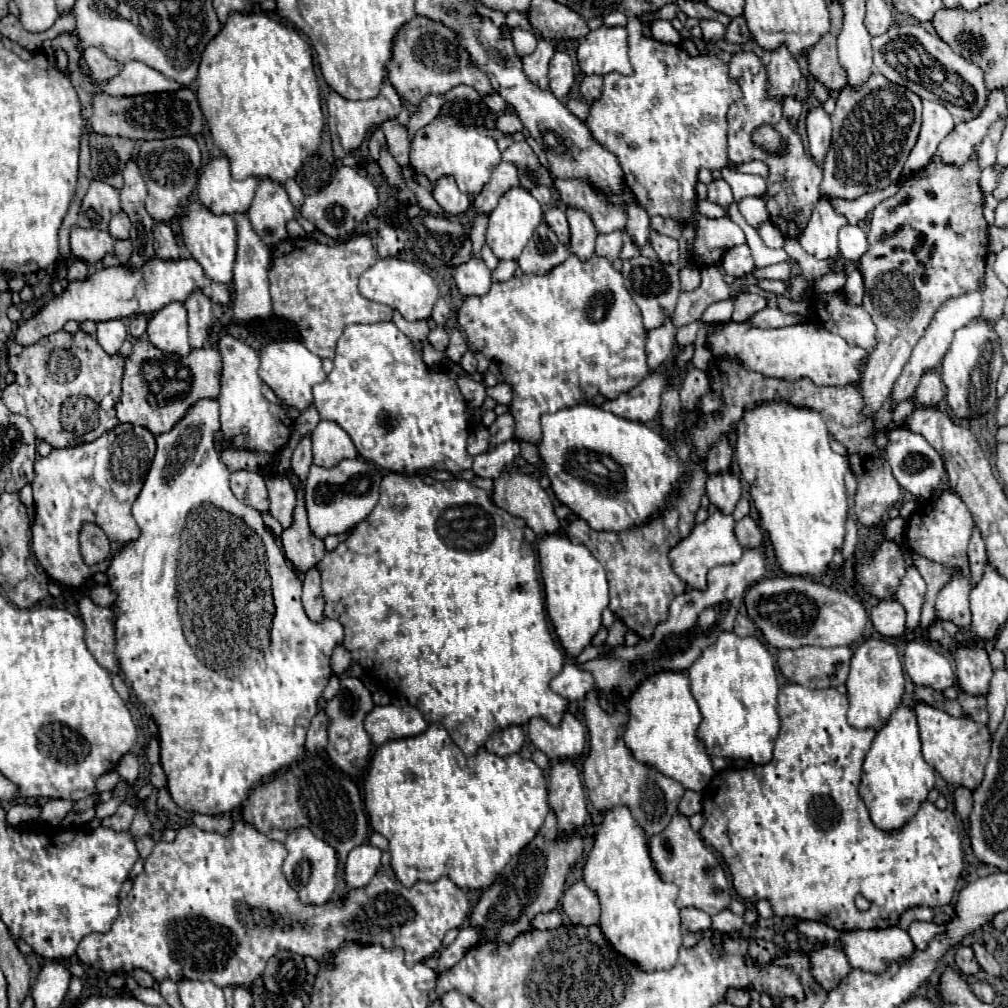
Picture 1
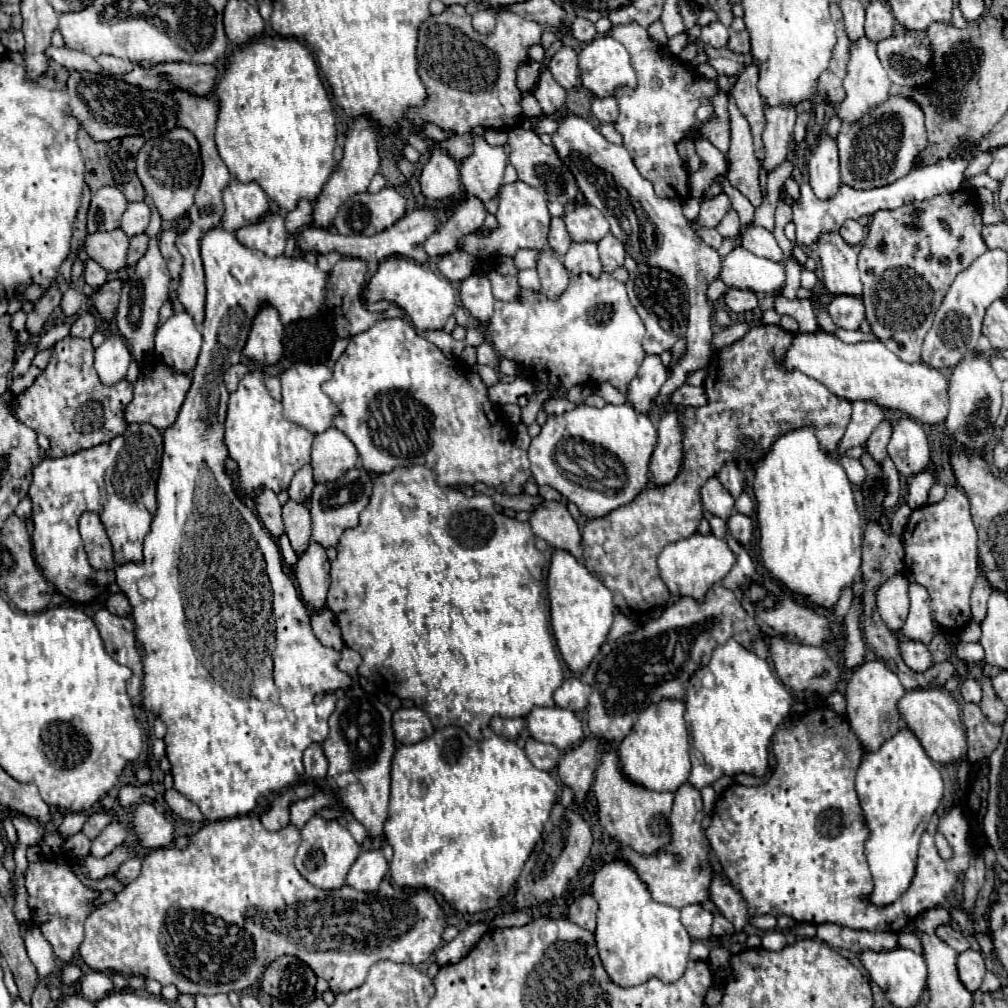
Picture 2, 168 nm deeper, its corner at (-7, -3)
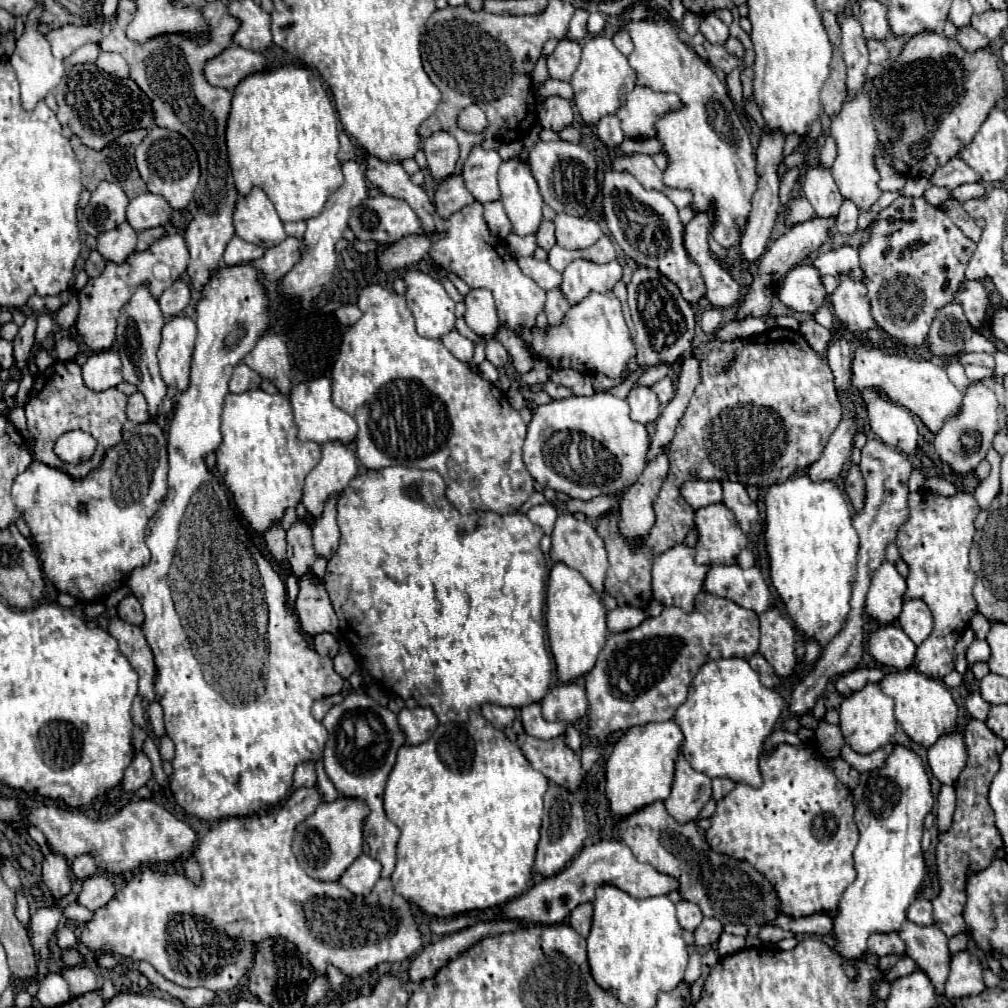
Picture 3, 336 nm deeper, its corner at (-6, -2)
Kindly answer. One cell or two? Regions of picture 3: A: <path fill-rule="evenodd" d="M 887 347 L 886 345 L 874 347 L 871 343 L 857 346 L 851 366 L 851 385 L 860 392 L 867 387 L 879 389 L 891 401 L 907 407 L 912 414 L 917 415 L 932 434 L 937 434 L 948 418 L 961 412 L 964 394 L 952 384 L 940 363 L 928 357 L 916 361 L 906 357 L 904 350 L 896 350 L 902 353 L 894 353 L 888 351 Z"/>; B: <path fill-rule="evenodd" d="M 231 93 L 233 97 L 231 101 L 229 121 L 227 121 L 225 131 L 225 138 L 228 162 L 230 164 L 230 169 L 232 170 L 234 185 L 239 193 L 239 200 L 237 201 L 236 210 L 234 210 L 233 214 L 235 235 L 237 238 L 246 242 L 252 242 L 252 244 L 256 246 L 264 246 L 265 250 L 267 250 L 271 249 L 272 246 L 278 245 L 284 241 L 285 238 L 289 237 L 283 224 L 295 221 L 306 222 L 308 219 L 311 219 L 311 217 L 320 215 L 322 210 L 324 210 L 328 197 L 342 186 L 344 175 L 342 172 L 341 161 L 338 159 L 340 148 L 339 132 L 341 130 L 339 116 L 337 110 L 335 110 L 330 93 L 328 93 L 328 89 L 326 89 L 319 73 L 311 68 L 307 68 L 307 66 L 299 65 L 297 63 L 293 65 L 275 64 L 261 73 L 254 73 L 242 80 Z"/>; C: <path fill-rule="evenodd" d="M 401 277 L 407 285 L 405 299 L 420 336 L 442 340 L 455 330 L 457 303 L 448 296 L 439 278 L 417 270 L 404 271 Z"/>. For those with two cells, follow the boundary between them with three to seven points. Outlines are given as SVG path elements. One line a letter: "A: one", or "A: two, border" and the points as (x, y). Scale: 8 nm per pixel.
A: one
B: two, border (239, 196), (244, 196), (257, 186), (271, 202), (283, 223)
C: one

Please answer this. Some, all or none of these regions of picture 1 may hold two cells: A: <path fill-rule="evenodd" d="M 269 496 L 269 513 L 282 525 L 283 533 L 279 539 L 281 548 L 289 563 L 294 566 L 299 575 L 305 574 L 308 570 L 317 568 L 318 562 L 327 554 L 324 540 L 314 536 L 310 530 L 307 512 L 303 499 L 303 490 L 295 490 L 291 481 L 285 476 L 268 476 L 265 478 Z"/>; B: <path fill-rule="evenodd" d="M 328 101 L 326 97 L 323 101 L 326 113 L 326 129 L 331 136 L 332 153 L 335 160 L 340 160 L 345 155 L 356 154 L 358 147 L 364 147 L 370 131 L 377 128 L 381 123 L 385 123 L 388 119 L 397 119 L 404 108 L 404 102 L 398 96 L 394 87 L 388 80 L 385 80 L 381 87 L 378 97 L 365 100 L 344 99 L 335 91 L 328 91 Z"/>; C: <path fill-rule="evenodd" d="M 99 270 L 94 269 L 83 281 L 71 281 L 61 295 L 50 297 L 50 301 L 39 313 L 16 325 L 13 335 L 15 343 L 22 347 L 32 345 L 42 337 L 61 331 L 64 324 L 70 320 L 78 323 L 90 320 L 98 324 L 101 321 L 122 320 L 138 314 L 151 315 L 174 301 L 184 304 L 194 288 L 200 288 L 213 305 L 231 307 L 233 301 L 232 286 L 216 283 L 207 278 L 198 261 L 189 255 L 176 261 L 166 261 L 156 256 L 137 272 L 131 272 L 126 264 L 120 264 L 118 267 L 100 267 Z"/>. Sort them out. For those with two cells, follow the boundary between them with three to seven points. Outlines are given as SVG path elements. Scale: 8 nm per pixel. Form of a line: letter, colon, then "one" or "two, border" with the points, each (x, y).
A: two, border (297, 490), (292, 522), (283, 530)
B: one
C: one

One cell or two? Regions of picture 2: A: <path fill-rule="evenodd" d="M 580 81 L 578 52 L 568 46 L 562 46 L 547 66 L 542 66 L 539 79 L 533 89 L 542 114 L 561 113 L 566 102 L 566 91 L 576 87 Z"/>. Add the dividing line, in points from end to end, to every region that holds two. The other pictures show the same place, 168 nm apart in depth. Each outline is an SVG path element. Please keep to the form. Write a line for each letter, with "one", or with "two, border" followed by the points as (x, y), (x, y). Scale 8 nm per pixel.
A: two, border (547, 66), (552, 76), (566, 90)

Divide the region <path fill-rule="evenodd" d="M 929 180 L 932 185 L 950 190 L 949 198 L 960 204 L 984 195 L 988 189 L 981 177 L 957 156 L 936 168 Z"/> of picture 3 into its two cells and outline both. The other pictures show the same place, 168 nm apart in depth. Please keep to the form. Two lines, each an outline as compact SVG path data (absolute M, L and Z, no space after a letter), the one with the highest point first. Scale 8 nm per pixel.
M956 156L945 165L936 168L929 180L932 185L953 190L960 185L981 182L981 177Z
M983 182L960 185L956 189L950 190L949 198L961 203L969 199L976 199L986 193L988 187Z

